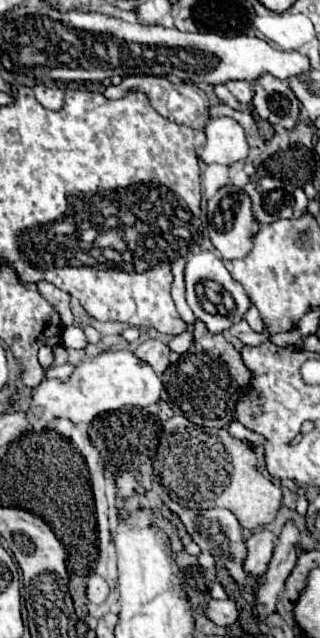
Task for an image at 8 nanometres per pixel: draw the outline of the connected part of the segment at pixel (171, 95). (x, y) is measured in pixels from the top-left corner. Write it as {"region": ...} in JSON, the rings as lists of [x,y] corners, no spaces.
{"region":[[[128,76],[122,80],[120,86],[106,88],[104,96],[106,98],[120,98],[130,90],[144,92],[148,96],[148,100],[152,102],[154,110],[176,124],[184,124],[190,128],[202,128],[206,118],[208,118],[208,106],[210,106],[208,96],[204,90],[200,90],[198,86],[194,86],[190,82],[170,82],[166,76]]]}

